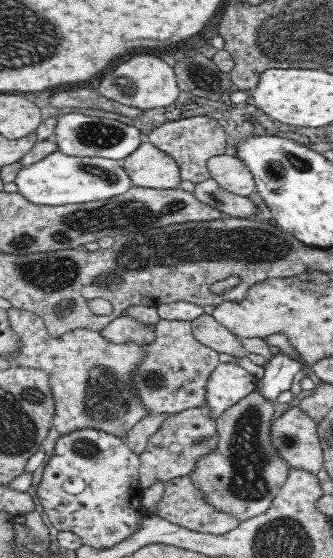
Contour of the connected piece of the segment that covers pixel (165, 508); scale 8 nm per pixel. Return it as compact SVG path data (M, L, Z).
M183 476L175 480L169 480L164 483L165 493L158 503L158 516L179 525L205 534L220 535L228 533L235 529L240 523L240 519L222 509L217 509L211 505L204 497L204 493L197 487L190 476Z

